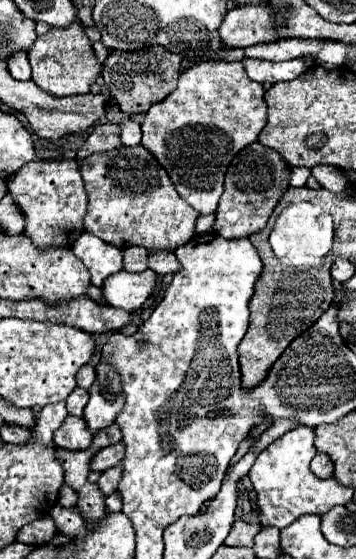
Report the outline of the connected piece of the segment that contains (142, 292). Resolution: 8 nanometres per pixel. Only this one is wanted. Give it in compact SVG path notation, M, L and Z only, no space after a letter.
M122 270L106 278L102 286L102 294L110 306L122 308L126 312L134 312L146 304L146 300L152 296L158 284L160 278L152 270L144 270L136 274Z

